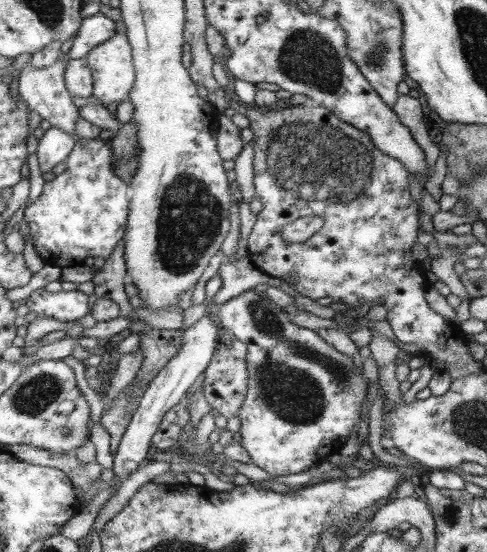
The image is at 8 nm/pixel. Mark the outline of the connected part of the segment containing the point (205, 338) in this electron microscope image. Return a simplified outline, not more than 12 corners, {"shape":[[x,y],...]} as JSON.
{"shape":[[206,282],[204,315],[142,393],[113,455],[124,482],[149,457],[164,415],[208,369],[220,332]]}

